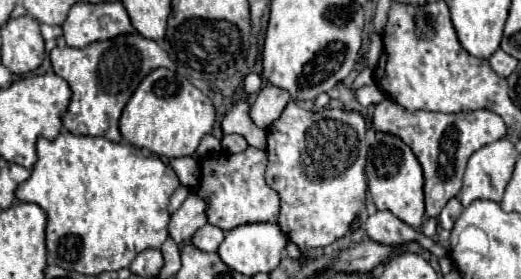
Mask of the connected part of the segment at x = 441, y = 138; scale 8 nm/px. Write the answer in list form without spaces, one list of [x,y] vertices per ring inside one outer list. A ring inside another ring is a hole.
[[[385,98],[375,106],[375,114],[371,120],[371,130],[385,132],[399,136],[417,156],[423,178],[425,178],[425,214],[439,216],[441,208],[459,194],[463,184],[463,174],[467,160],[473,152],[491,144],[505,136],[505,122],[501,116],[489,110],[475,110],[475,112],[457,112],[457,114],[443,114],[443,112],[407,112],[391,98]]]

